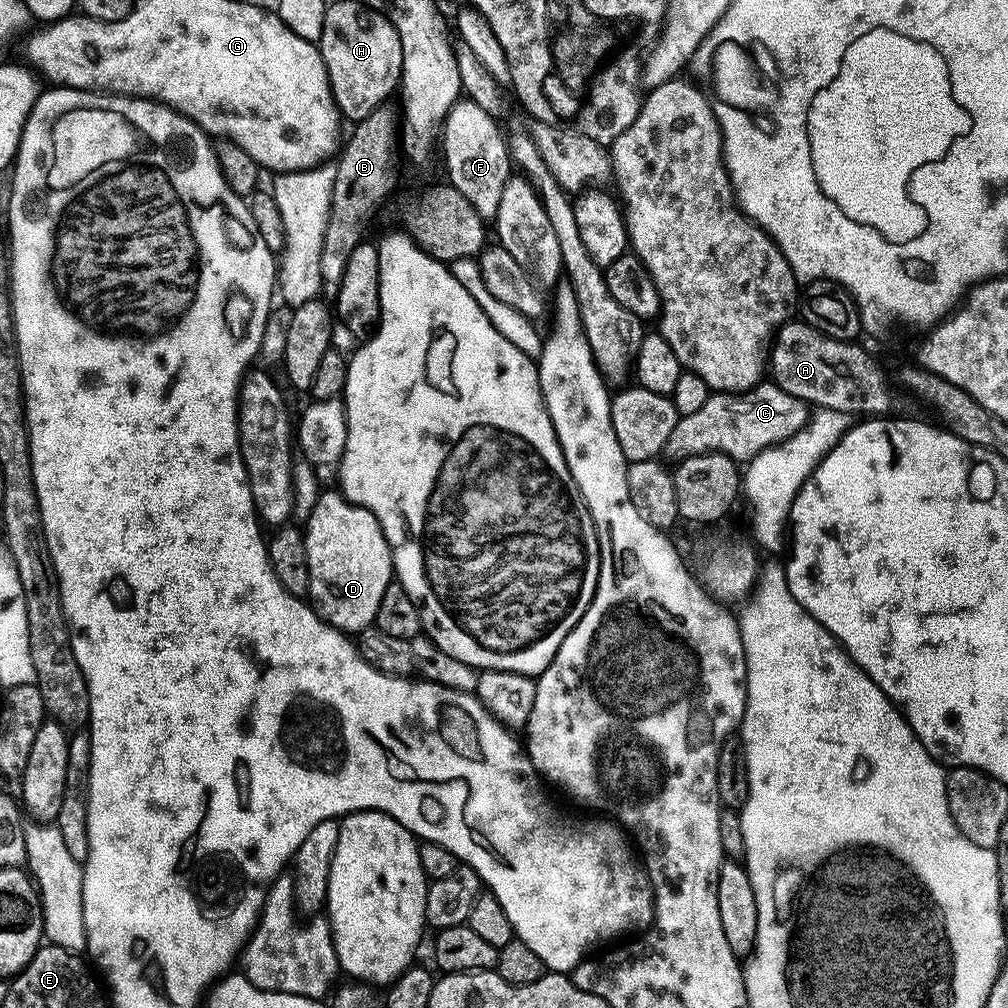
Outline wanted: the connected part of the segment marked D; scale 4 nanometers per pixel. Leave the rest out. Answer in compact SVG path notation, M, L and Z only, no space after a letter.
M324 490L319 493L317 502L306 519L306 526L308 528L303 529L303 534L310 570L308 596L316 611L327 624L332 624L345 634L359 634L364 629L373 627L378 614L378 602L382 602L386 586L394 580L392 551L388 548L380 523L370 510L348 500L339 491Z

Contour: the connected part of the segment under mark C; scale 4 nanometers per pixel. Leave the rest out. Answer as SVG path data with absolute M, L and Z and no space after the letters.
M761 382L748 392L712 392L705 404L694 414L686 414L677 419L674 430L668 439L667 455L679 462L688 456L697 456L707 452L721 452L737 462L753 460L759 452L773 448L776 444L798 434L810 422L810 408L804 401L786 394L776 384Z

